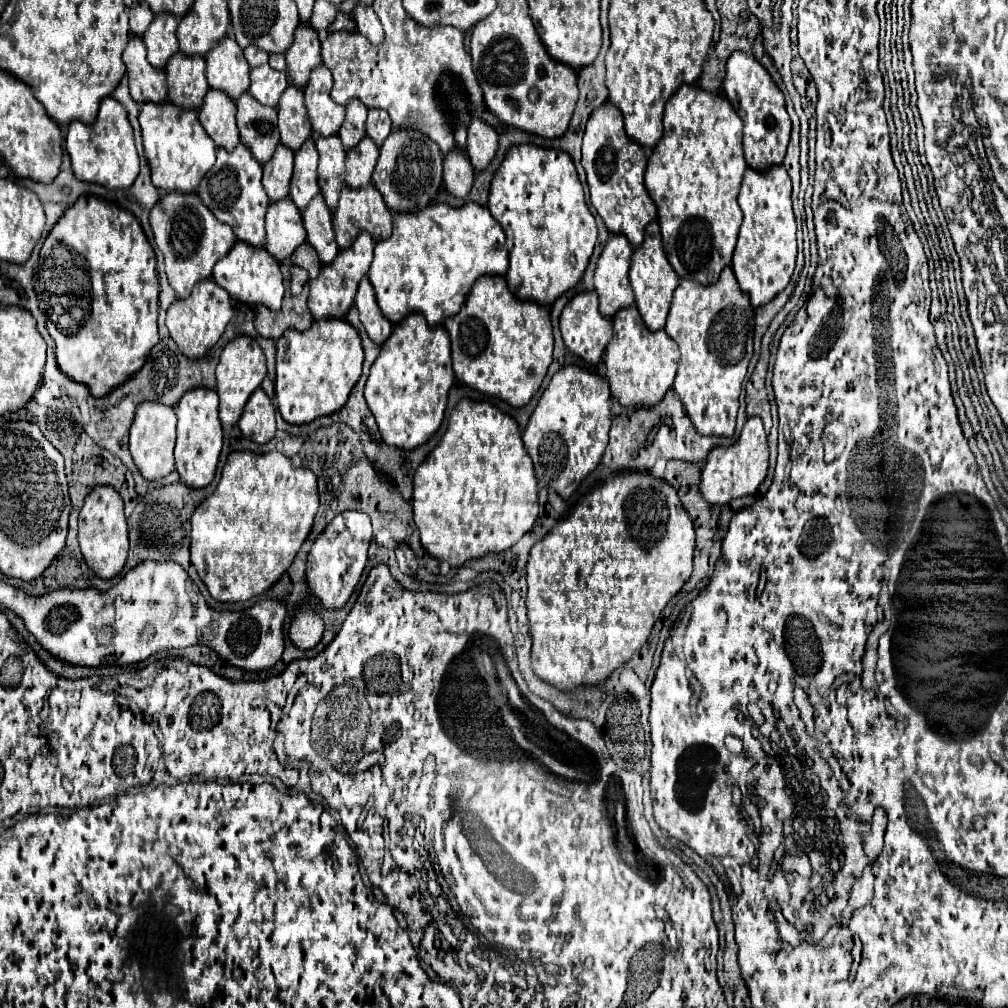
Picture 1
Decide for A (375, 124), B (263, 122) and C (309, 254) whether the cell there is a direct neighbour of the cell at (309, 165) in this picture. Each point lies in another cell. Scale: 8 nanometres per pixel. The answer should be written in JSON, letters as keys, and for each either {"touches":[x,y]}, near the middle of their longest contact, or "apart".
{"A":"apart","B":"apart","C":"apart"}

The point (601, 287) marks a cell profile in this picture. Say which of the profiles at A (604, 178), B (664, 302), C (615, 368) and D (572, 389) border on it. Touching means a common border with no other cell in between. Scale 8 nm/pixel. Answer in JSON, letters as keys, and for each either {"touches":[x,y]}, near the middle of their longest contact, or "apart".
{"A":{"touches":[626,238]},"B":{"touches":[628,277]},"C":{"touches":[621,309]},"D":"apart"}

